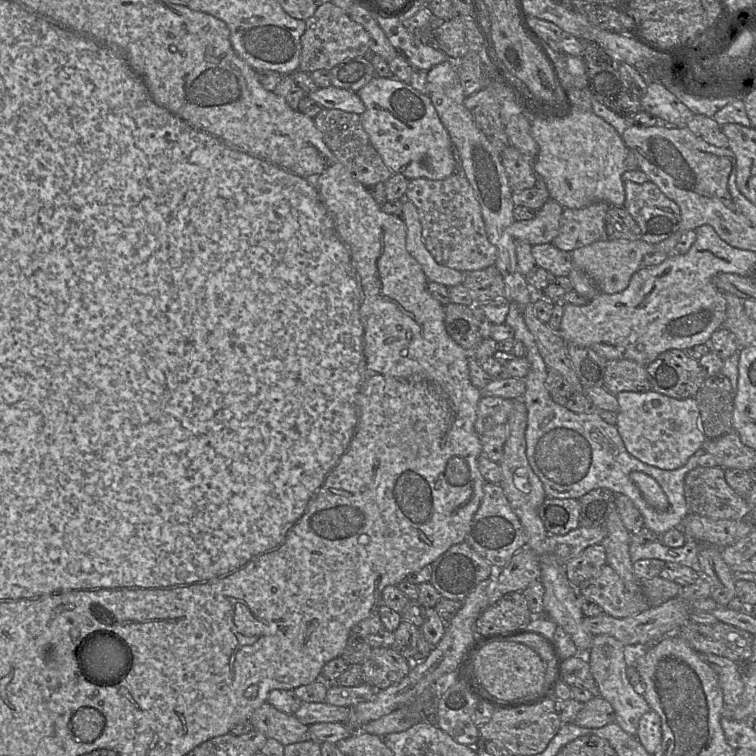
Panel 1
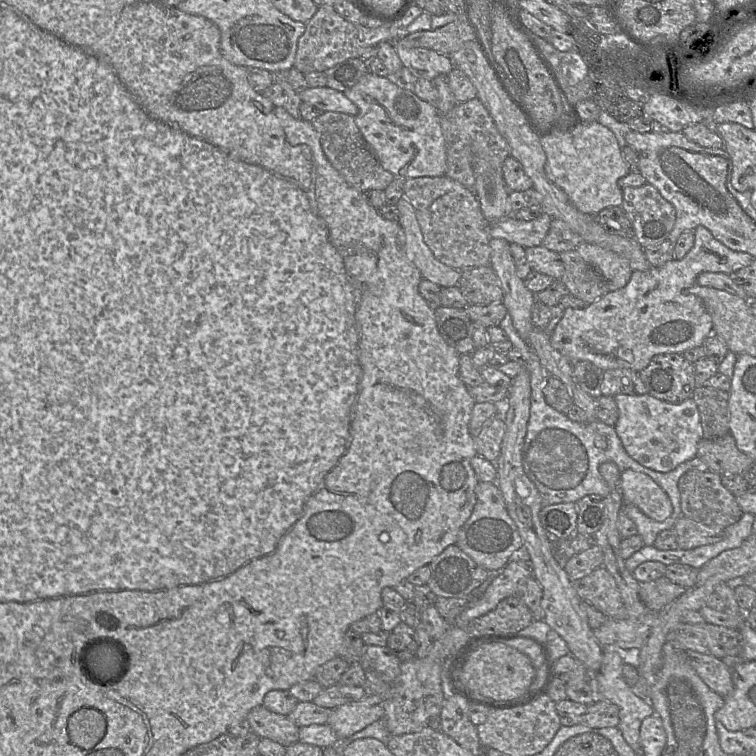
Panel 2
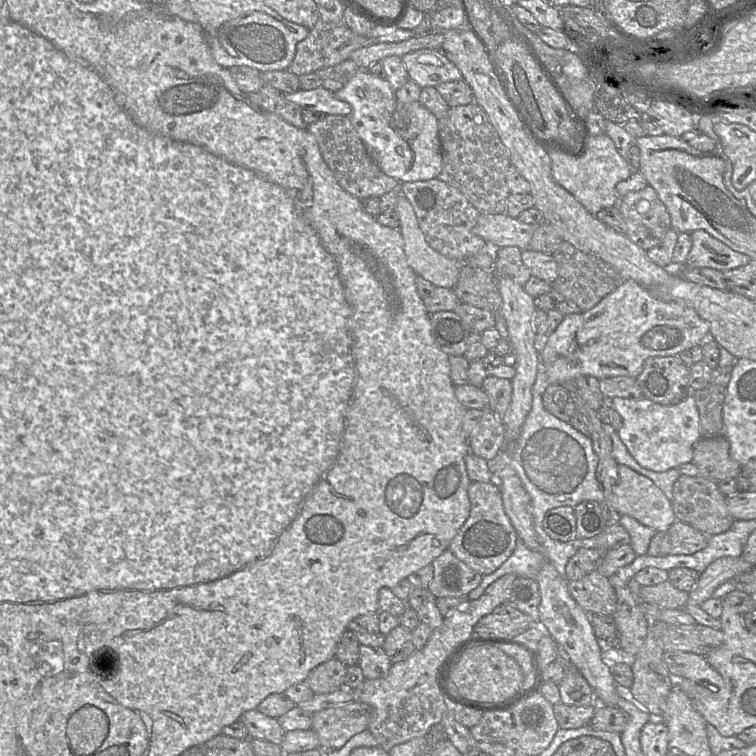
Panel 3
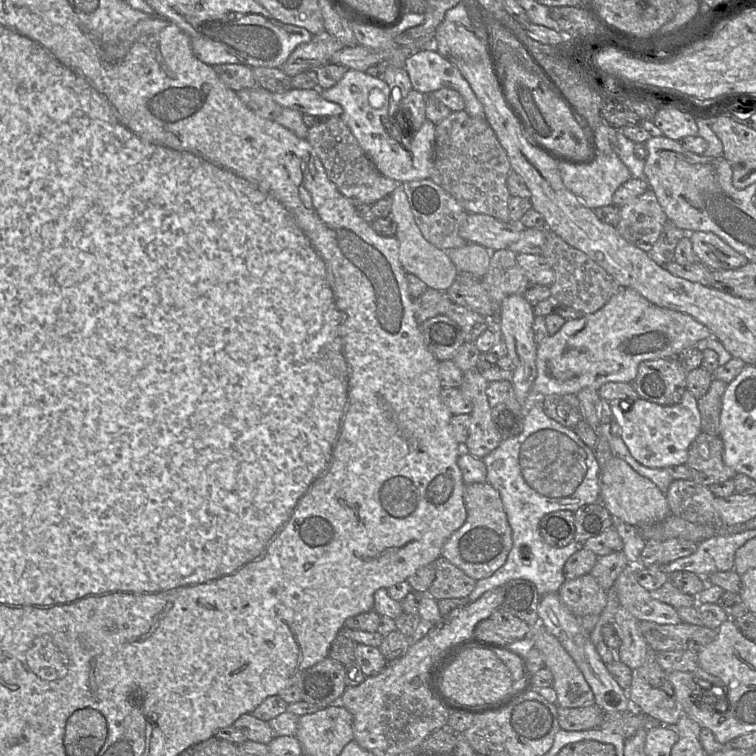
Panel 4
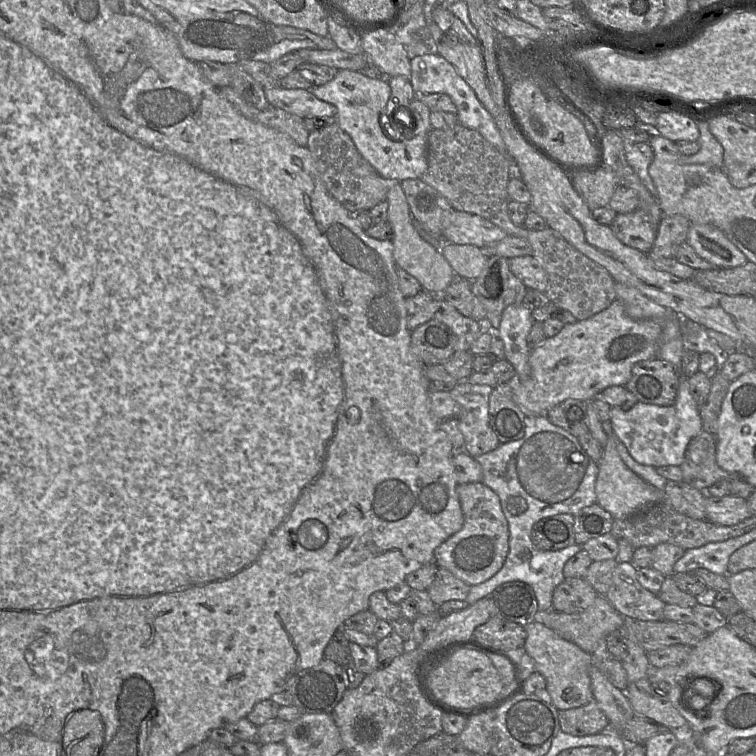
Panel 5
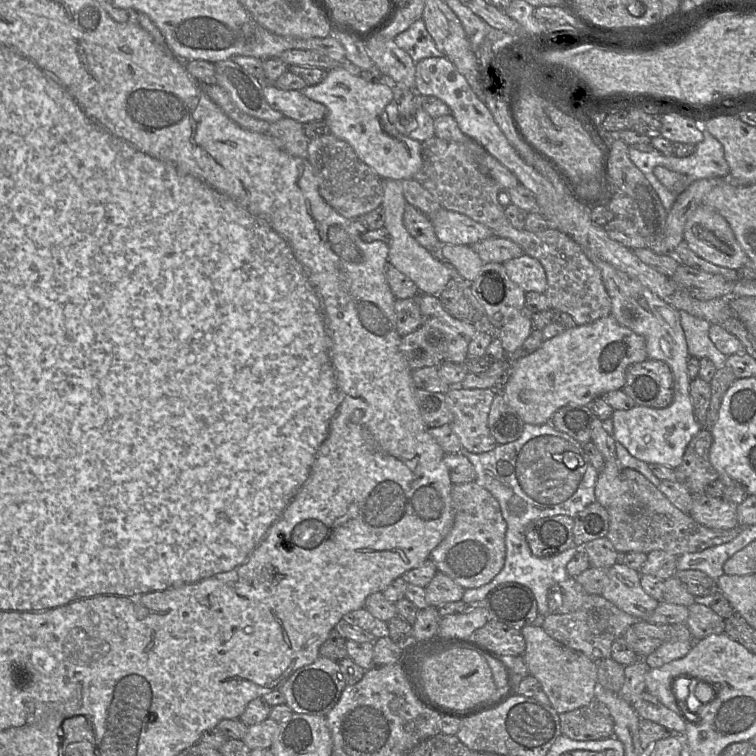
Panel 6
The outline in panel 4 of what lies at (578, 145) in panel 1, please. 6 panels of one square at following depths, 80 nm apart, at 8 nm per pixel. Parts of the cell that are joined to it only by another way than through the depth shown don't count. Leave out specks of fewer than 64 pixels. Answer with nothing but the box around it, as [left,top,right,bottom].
[558,153,632,210]

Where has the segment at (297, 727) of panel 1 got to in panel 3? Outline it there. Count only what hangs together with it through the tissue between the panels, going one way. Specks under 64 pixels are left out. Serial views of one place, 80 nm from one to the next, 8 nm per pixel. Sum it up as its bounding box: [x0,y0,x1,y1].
[239,709,286,745]

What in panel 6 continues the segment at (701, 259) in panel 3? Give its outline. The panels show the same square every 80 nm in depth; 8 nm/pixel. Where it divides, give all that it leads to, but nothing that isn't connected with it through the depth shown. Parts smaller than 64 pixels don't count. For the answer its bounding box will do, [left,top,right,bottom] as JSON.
[684,205,750,271]

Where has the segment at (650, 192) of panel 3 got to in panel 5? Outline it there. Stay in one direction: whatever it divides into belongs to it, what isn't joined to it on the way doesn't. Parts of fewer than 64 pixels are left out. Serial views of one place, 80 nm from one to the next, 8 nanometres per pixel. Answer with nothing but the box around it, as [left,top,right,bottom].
[610,209,658,254]

